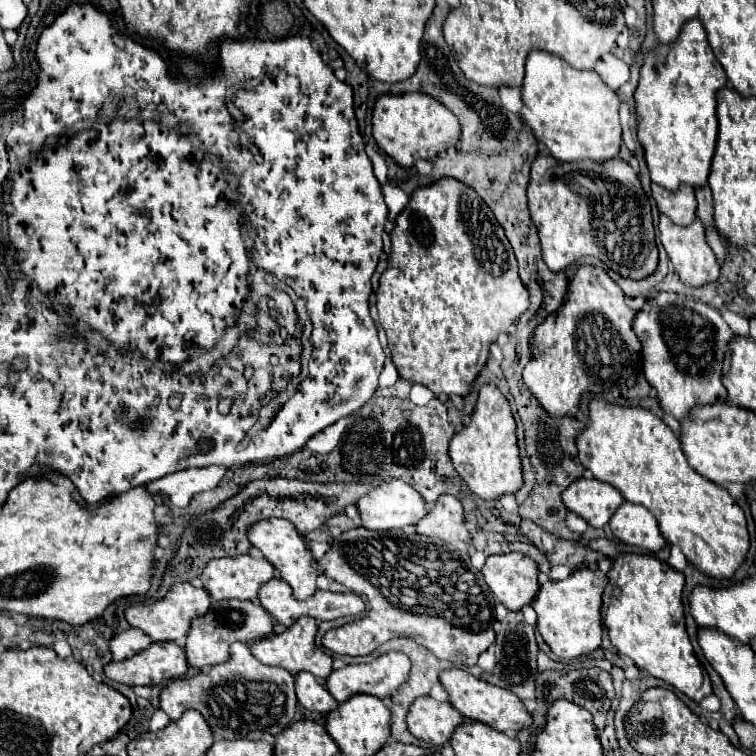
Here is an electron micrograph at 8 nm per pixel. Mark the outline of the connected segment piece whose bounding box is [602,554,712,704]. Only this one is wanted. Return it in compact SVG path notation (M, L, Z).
M622 554L608 572L602 622L620 654L626 654L640 670L668 682L698 704L712 694L712 684L696 660L686 632L682 590L684 574L666 566L666 562L644 554Z

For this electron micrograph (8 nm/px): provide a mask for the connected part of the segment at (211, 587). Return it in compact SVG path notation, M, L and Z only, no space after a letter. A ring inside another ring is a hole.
M244 554L244 556L236 556L236 558L216 558L216 560L208 562L200 580L214 600L230 600L230 598L256 600L260 586L266 584L268 580L272 580L274 574L276 574L276 568L272 564L268 564L264 558L256 560L248 554Z

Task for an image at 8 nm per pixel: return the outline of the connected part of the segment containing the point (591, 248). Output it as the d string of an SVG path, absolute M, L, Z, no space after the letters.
M540 154L532 164L532 178L528 186L528 206L534 226L538 228L542 258L552 272L562 272L582 256L594 256L622 278L642 280L658 268L658 248L654 242L652 208L642 190L636 172L620 158L604 164L596 162L556 162L548 154Z

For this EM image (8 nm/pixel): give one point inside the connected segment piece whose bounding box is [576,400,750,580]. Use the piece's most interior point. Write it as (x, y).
(631, 449)

